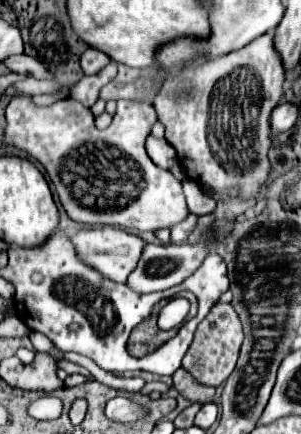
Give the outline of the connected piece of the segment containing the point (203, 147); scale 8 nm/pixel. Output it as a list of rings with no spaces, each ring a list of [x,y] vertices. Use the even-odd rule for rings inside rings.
[[[261,35],[261,39],[255,39],[247,47],[239,51],[231,51],[229,55],[219,55],[217,59],[201,61],[187,69],[185,75],[181,75],[187,83],[193,83],[193,99],[173,99],[173,83],[165,83],[161,91],[157,93],[155,111],[159,115],[159,121],[165,125],[165,139],[173,145],[177,151],[179,163],[185,169],[187,179],[211,187],[215,193],[223,193],[231,187],[237,187],[237,199],[255,199],[259,195],[259,189],[267,183],[271,173],[269,163],[269,149],[271,149],[271,111],[277,107],[277,103],[283,99],[283,81],[285,81],[285,69],[281,59],[277,57],[277,51],[273,51],[273,35]]]

